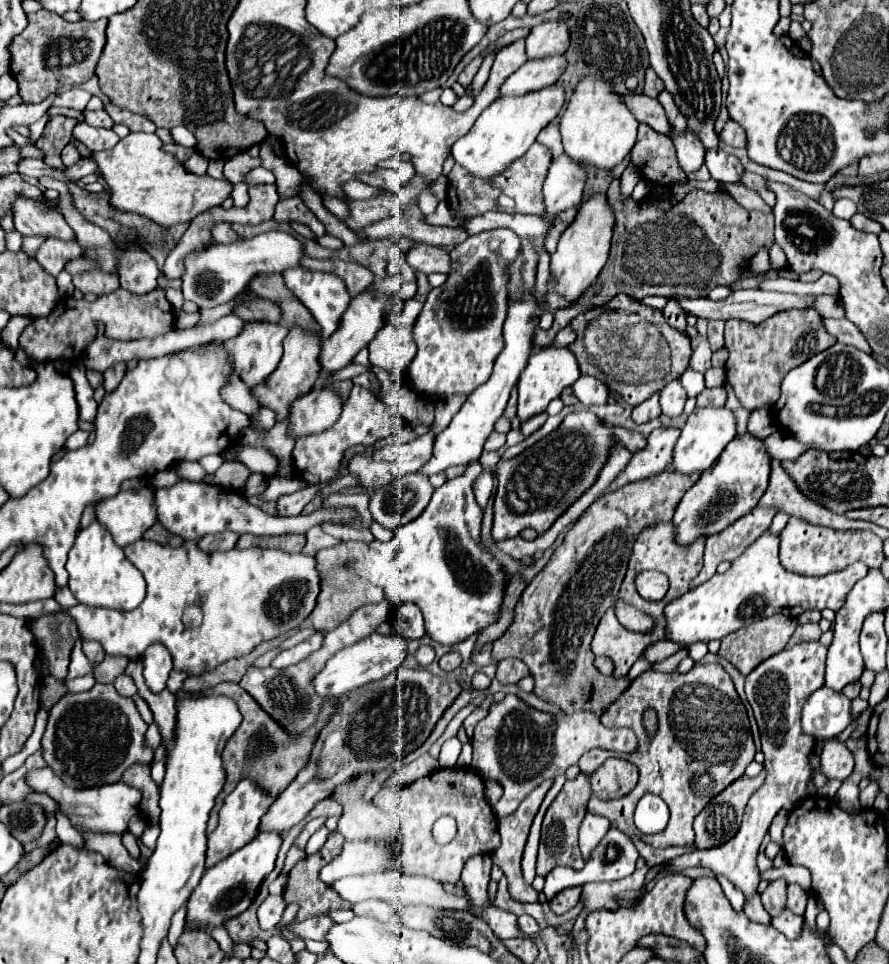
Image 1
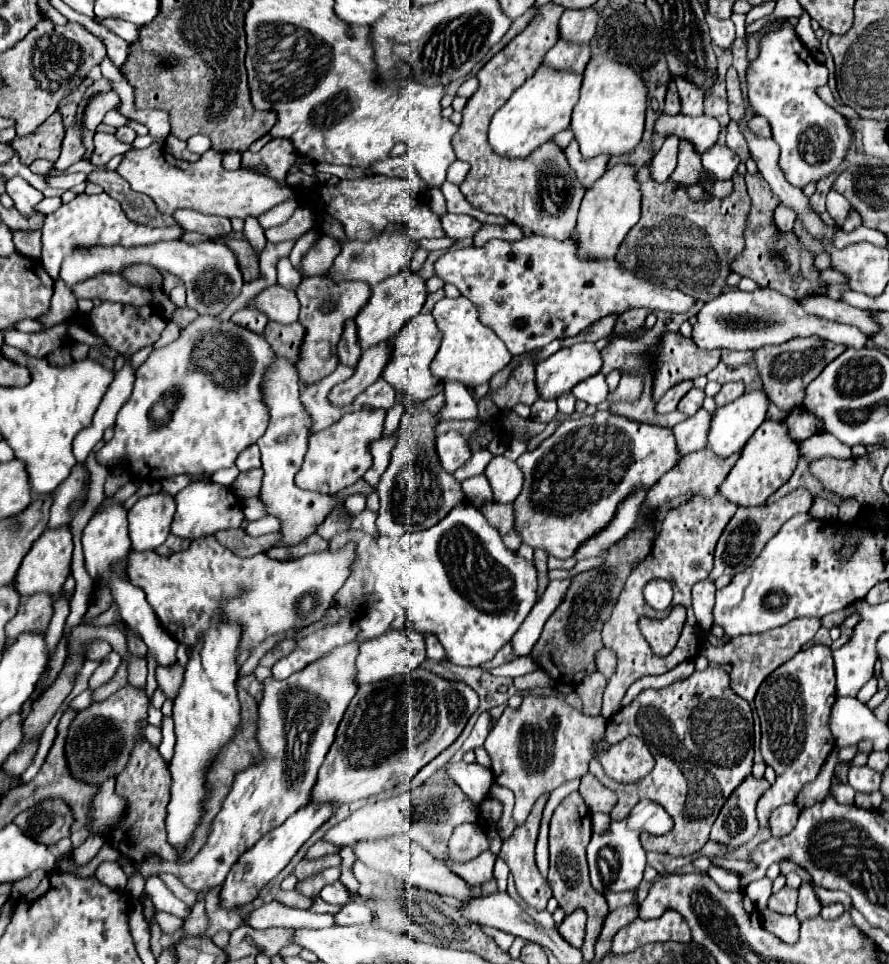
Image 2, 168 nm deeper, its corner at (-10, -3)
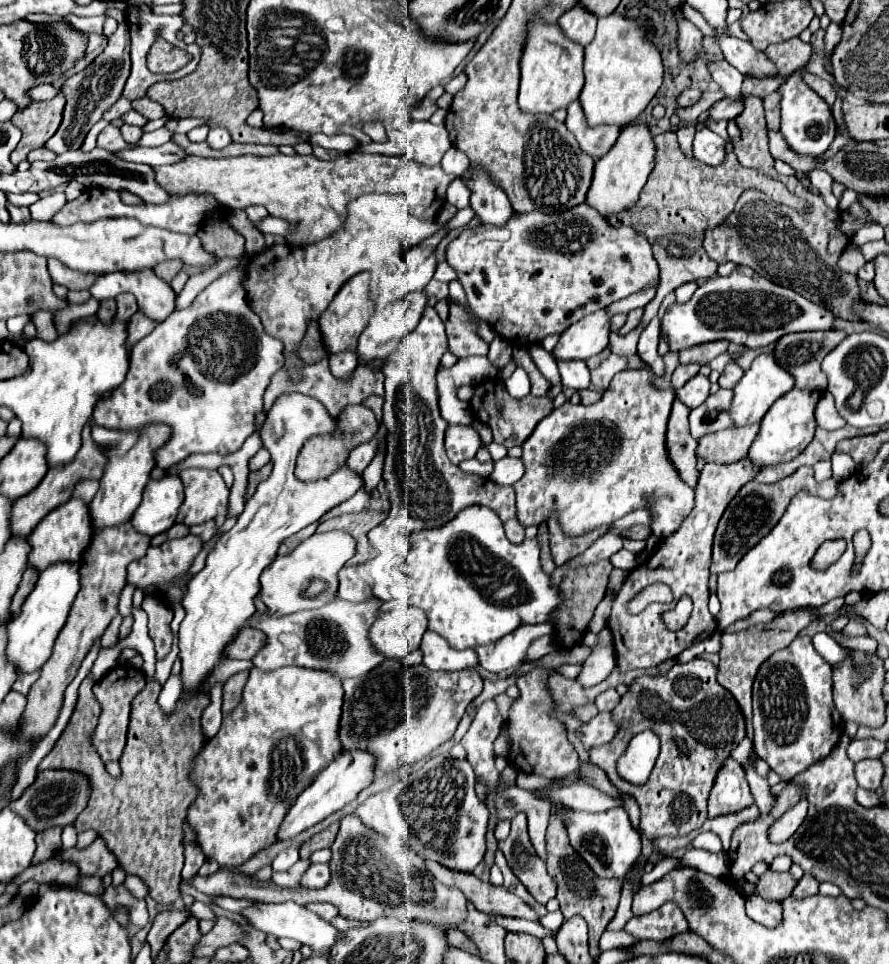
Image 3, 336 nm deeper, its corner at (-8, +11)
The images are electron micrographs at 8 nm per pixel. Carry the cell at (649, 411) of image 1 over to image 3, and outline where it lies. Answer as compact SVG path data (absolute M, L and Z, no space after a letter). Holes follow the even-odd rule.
M679 364L671 376L671 388L679 390L681 386L685 386L685 382L691 380L699 372L699 368L701 368L701 364L685 364L685 366Z

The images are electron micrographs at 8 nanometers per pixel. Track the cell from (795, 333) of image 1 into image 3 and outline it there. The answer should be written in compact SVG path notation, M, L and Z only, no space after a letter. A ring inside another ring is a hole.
M795 332L781 338L775 346L775 356L785 370L795 378L795 388L825 390L827 376L821 370L821 360L845 338L845 332Z

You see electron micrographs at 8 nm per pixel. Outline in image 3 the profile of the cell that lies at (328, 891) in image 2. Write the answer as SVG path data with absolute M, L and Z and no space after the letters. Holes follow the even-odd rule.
M311 864L307 872L301 876L301 886L305 888L323 888L329 884L331 872L327 864Z

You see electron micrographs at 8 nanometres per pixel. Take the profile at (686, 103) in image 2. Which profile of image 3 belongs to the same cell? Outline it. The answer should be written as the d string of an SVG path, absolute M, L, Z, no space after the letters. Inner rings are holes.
M681 18L679 20L679 50L681 50L681 58L683 62L695 62L697 52L703 48L703 34L701 30L691 24L689 20Z

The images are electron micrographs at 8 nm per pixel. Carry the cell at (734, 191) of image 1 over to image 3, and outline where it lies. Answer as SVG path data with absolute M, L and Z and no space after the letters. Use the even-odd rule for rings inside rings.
M685 126L685 128L679 128L679 130L677 130L677 140L679 140L679 146L681 146L683 154L685 154L685 156L689 156L689 158L693 158L693 152L691 152L693 134L695 134L695 128L693 128L693 126Z

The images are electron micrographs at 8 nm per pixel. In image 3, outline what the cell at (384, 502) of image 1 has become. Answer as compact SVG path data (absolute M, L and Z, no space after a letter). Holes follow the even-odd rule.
M429 306L419 326L385 360L383 426L387 426L389 438L383 480L389 490L391 510L383 526L409 530L409 534L429 528L441 528L447 522L451 522L459 510L471 504L479 504L489 506L493 512L497 512L509 542L521 544L525 538L525 528L517 522L515 512L511 512L511 494L515 490L511 486L499 486L489 478L485 480L477 474L463 472L459 466L453 466L445 454L443 438L449 424L439 414L435 386L439 360L445 352L447 352L447 334L443 322L435 312L435 308Z

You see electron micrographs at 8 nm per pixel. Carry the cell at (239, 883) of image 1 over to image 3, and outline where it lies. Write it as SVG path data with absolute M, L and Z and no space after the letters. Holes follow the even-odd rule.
M349 750L341 752L317 778L315 782L299 794L297 802L291 806L289 814L285 816L281 830L279 830L279 840L289 840L301 834L303 830L315 826L317 822L325 820L329 814L341 810L347 806L351 800L357 798L361 790L365 790L375 778L375 756L369 750Z

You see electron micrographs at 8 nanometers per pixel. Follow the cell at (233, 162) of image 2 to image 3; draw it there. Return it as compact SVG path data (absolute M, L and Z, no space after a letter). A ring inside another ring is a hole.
M211 128L205 142L207 142L211 148L221 150L221 148L225 148L227 144L231 144L231 136L229 136L229 132L227 132L225 128Z

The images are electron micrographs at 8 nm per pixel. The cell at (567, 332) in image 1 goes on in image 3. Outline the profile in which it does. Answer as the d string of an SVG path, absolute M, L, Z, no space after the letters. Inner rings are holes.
M637 308L637 310L631 310L629 314L627 314L627 322L625 322L625 334L631 332L631 330L635 330L639 324L641 324L641 320L643 320L643 308Z

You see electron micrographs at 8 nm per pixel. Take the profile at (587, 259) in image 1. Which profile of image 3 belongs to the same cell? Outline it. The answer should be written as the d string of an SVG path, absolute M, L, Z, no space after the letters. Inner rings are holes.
M645 124L625 126L615 146L595 162L595 174L587 194L587 204L597 208L605 218L609 214L621 212L621 208L633 206L653 168L655 168L655 142L649 128Z

